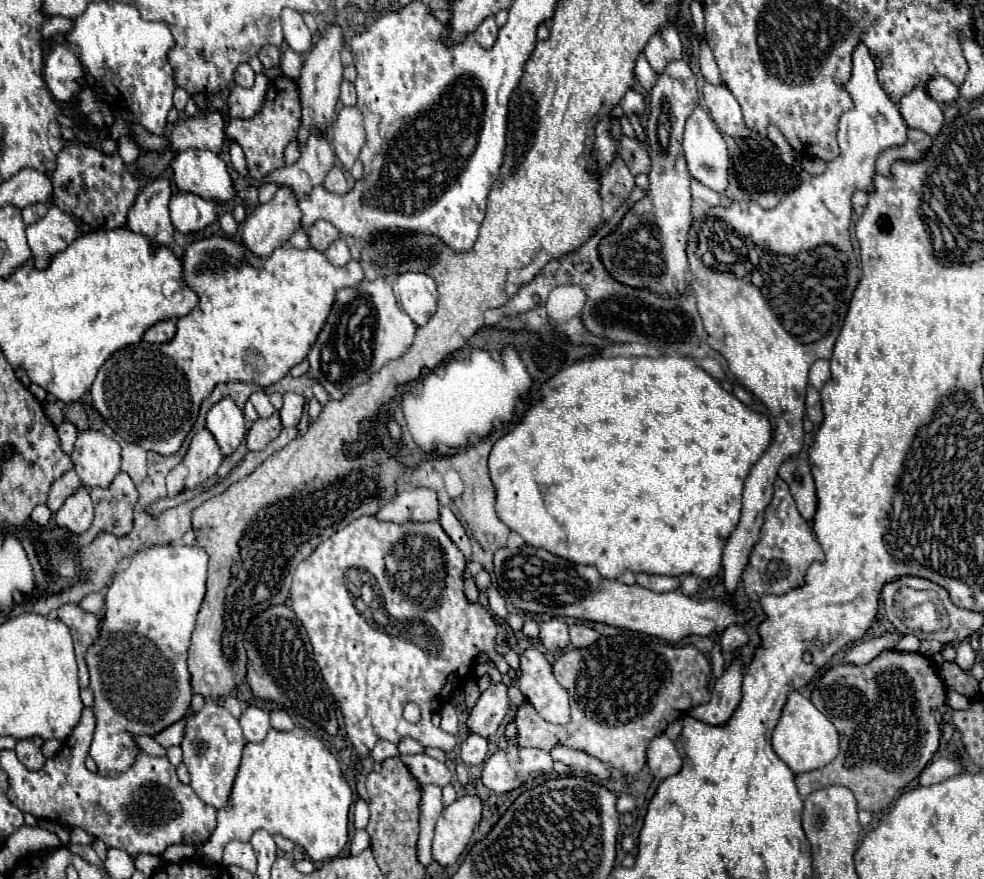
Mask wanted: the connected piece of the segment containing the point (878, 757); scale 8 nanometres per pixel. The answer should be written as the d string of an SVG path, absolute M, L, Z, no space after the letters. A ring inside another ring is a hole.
M882 651L866 665L836 665L824 673L812 691L812 703L834 723L840 733L838 757L820 771L796 775L796 787L802 797L808 797L816 789L830 785L844 785L854 791L858 809L882 811L894 801L896 793L914 781L926 763L934 757L940 745L941 727L932 715L946 703L946 685L940 679L936 665L922 653L906 651Z

